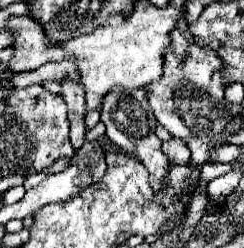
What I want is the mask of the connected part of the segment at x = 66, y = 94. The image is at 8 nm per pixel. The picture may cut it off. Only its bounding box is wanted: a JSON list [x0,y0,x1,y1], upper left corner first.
[61,79,85,149]

